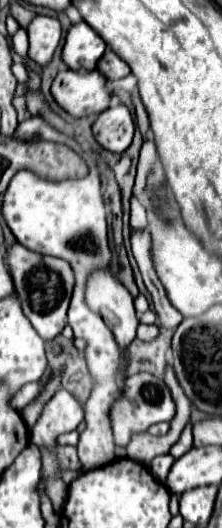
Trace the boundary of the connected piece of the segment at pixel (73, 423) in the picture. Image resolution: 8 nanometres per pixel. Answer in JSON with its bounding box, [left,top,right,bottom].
[30,388,84,448]

